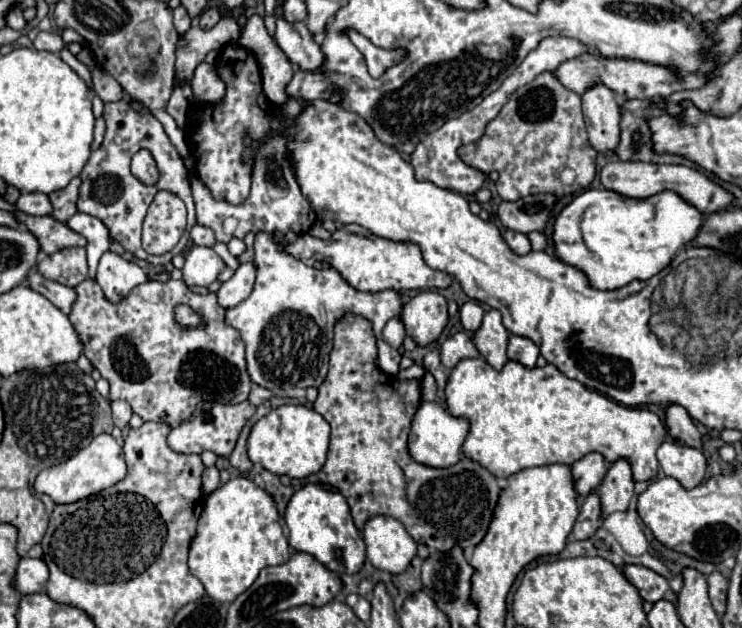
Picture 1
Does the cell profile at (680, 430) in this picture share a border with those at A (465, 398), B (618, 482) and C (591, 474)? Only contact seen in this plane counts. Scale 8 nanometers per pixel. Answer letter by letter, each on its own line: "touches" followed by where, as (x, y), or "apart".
A: touches (666, 429)
B: apart
C: apart

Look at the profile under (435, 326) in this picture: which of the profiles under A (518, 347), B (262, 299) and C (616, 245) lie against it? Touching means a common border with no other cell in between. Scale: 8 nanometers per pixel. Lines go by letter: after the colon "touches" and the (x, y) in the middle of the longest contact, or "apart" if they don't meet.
A: apart
B: touches (400, 309)
C: apart

